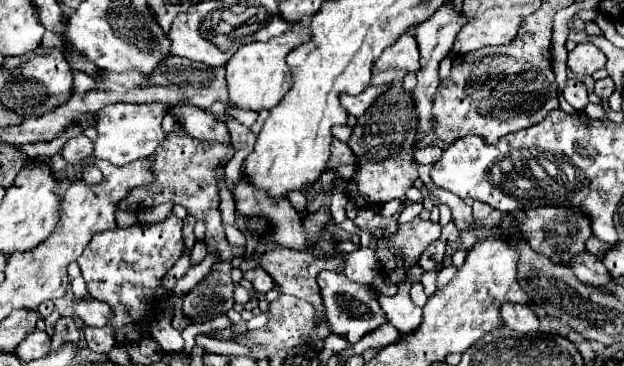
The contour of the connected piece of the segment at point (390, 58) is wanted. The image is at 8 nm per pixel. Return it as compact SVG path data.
M411 33L399 35L397 41L387 47L377 63L373 65L371 85L389 85L397 79L403 79L407 73L417 71L419 67L419 49Z

